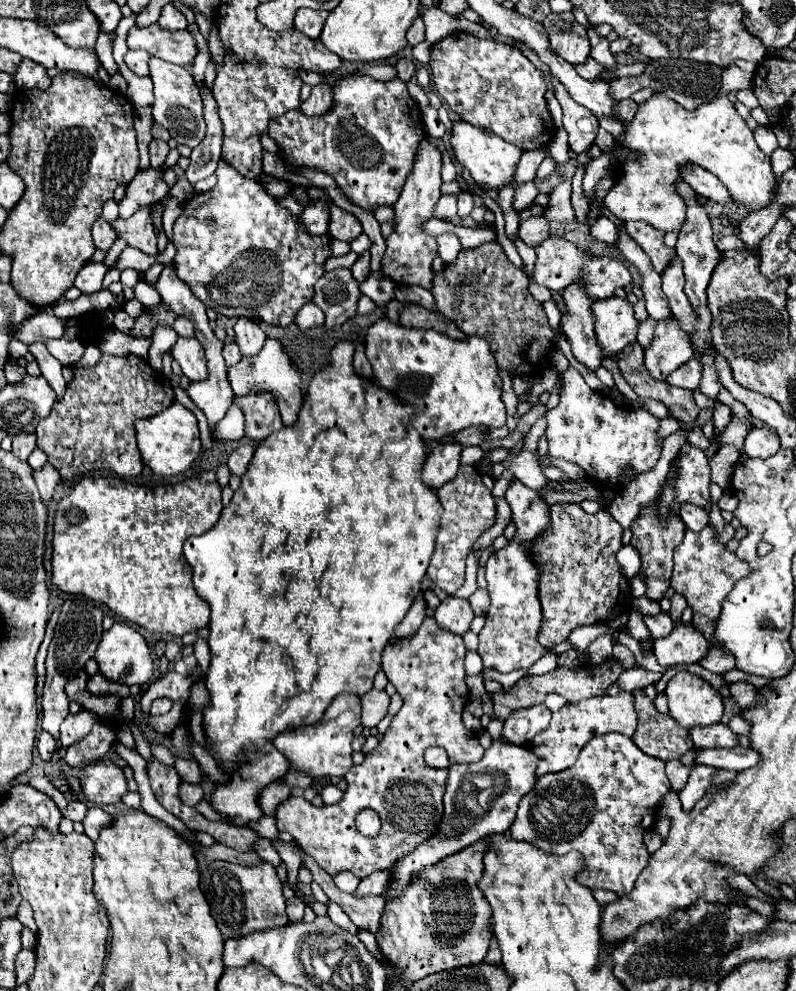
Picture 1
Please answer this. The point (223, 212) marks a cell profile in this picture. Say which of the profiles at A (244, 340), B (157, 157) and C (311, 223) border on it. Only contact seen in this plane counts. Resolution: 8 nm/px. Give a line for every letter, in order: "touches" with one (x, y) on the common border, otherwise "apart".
A: touches (247, 317)
B: apart
C: touches (306, 231)

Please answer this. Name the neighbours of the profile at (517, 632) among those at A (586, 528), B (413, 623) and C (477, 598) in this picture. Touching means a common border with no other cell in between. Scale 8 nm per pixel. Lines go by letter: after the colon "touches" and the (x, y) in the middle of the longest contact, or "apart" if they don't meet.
A: touches (539, 579)
B: apart
C: touches (489, 601)

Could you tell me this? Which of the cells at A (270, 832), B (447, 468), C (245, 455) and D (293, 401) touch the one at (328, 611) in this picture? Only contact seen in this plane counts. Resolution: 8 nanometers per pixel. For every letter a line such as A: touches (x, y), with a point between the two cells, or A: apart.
A: touches (253, 820)
B: touches (421, 474)
C: touches (249, 462)
D: touches (296, 413)

